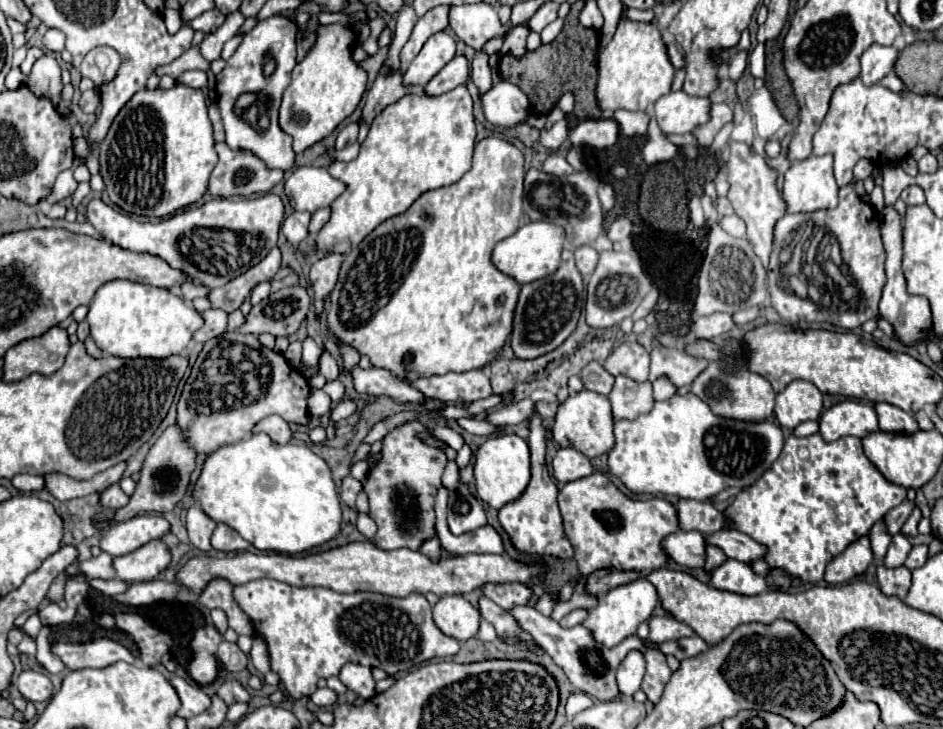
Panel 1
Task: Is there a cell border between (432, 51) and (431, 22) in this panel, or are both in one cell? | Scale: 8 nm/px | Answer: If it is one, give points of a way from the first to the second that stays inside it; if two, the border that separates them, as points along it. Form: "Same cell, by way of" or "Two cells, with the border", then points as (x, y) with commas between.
Two cells, with the border (403, 74), (408, 70), (410, 63), (418, 56), (424, 43), (432, 35), (445, 31)

